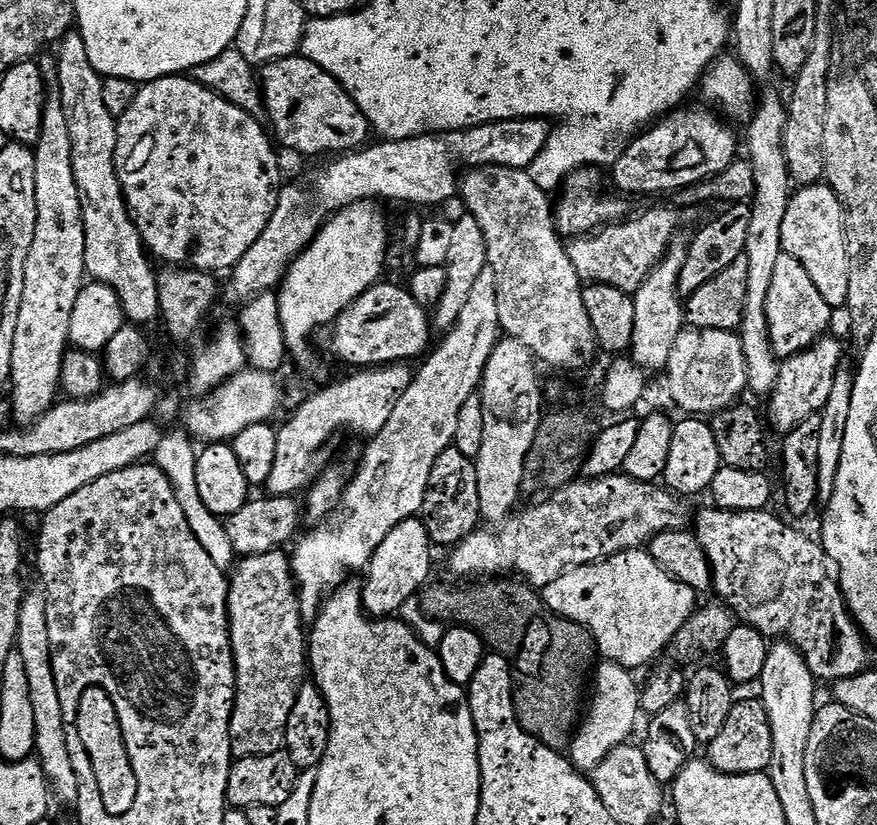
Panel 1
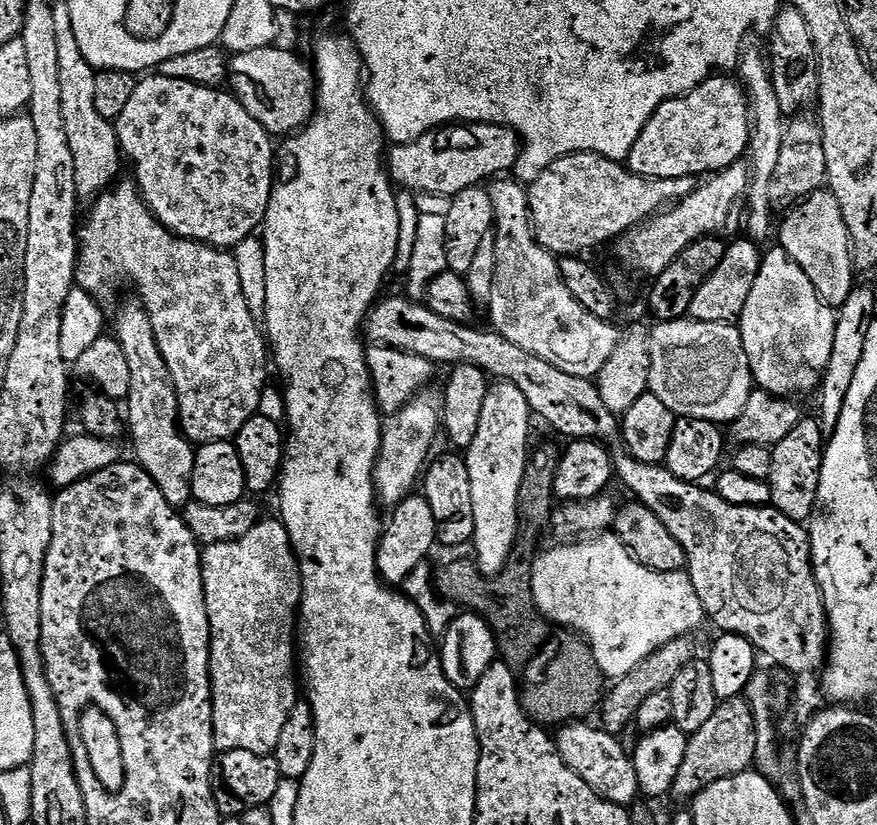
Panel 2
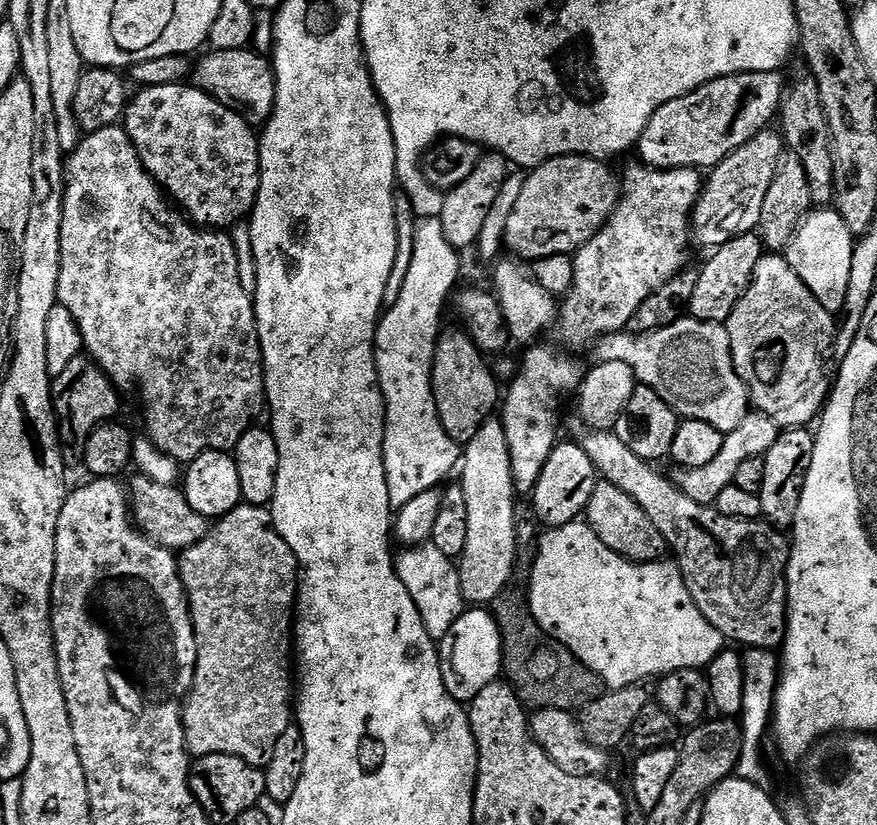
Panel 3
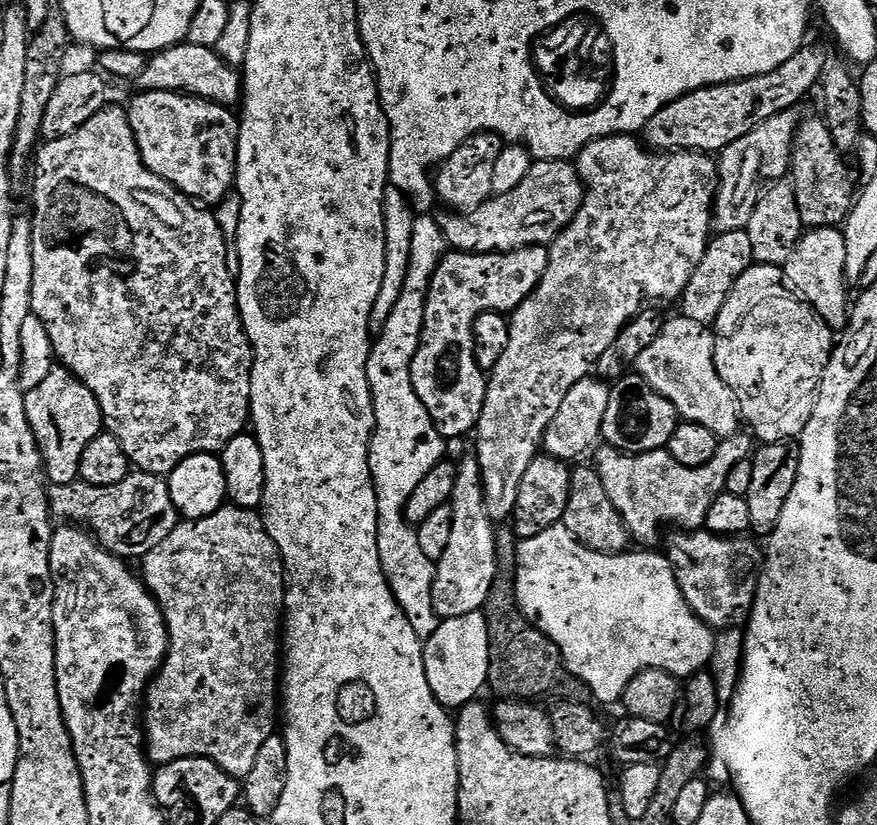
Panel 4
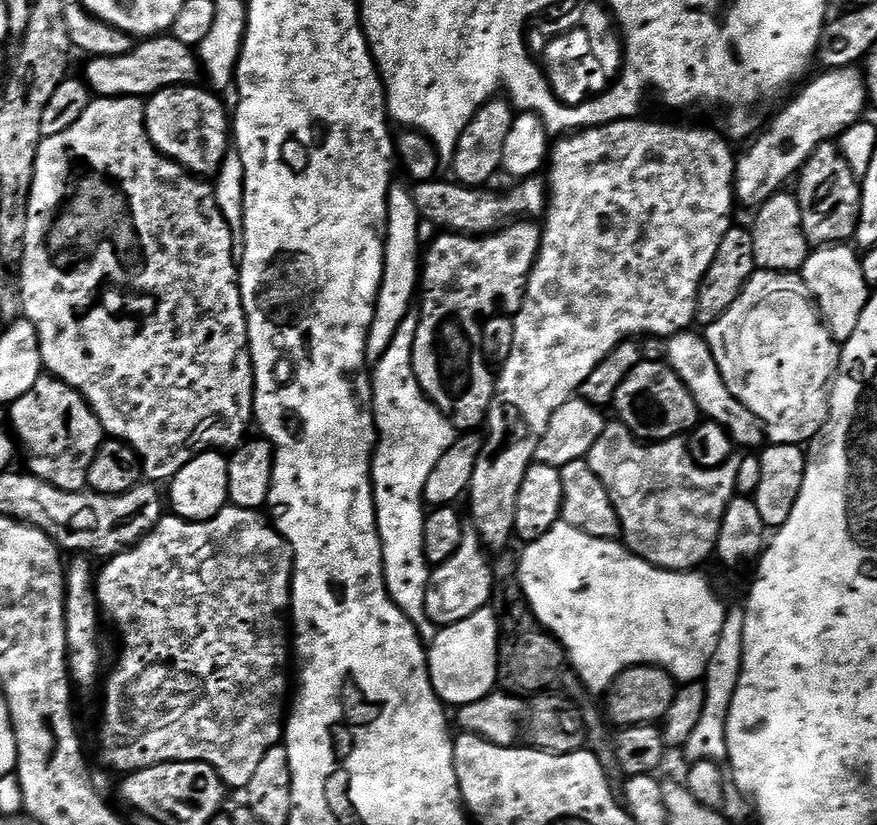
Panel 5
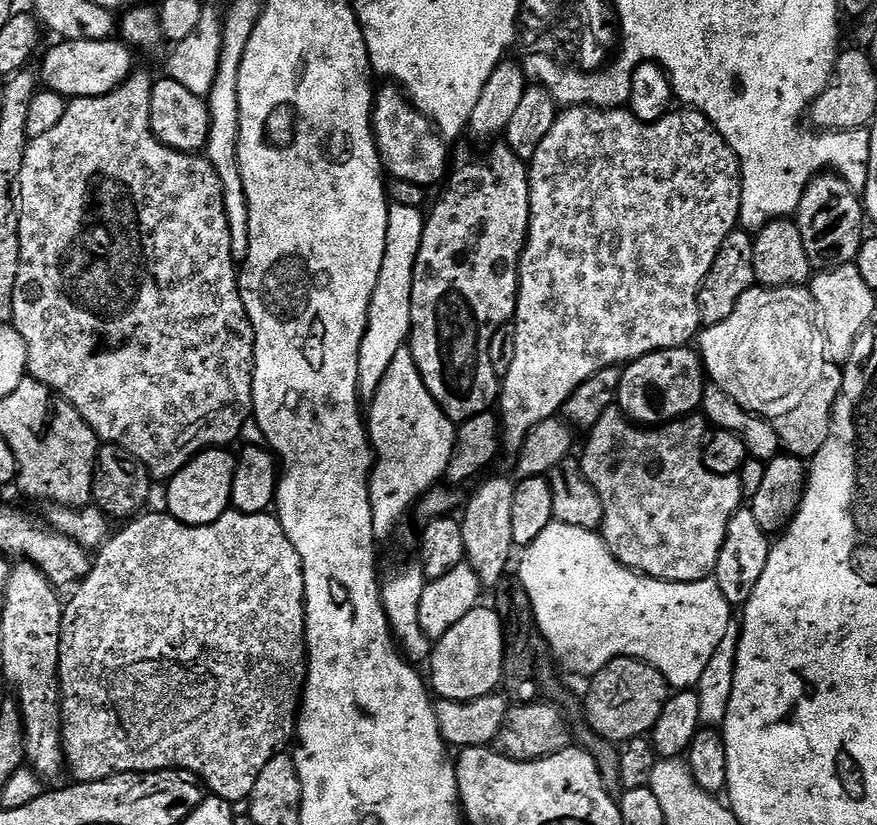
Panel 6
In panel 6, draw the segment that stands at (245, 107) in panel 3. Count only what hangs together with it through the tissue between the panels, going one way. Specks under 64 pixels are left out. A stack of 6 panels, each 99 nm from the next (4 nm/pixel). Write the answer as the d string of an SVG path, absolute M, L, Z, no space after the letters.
M123 39L60 40L44 56L38 67L43 87L65 98L94 98L112 92L134 71L133 49Z

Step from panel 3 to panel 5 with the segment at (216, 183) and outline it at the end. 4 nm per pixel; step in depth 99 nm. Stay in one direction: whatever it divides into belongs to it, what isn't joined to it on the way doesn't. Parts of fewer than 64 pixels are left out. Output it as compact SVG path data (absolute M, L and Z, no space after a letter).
M185 86L183 88L167 88L161 92L155 92L153 96L147 97L144 106L144 121L146 122L146 130L148 131L148 137L152 145L157 148L164 156L170 157L175 164L181 164L188 172L193 176L199 176L201 178L215 177L216 173L220 170L220 164L224 161L224 155L230 151L230 112L224 109L224 104L219 95L215 91L209 90L207 87L200 88L201 86Z

